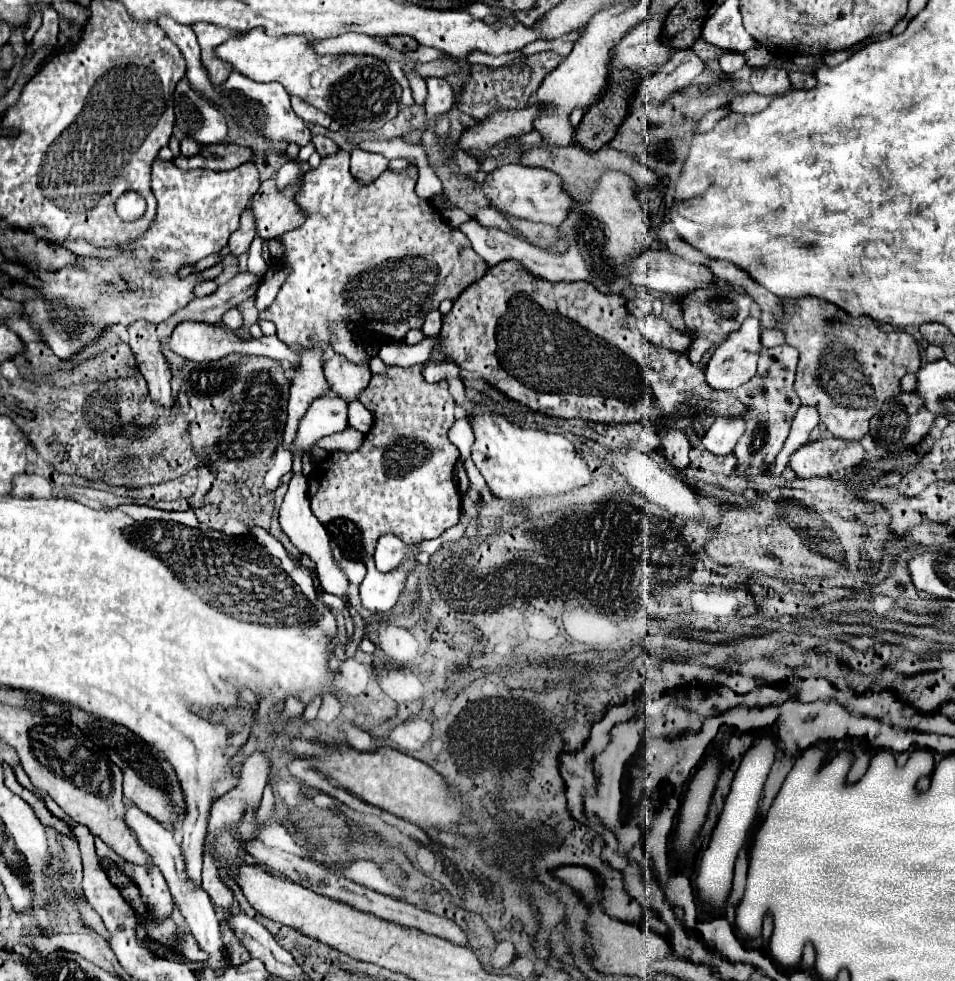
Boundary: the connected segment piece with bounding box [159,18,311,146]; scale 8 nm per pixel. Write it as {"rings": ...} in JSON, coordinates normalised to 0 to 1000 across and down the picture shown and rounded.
{"rings":[[[166,18],[166,27],[173,31],[173,35],[187,47],[194,63],[196,63],[196,82],[198,86],[210,94],[221,106],[225,106],[229,112],[238,114],[246,126],[254,128],[261,137],[265,139],[273,139],[280,143],[301,143],[301,145],[309,145],[313,149],[319,149],[326,141],[326,135],[321,130],[321,126],[307,114],[305,104],[303,104],[303,96],[301,92],[290,86],[275,86],[275,84],[267,84],[250,73],[242,73],[240,80],[234,86],[223,86],[223,82],[219,80],[219,73],[213,69],[210,65],[210,53],[208,53],[208,45],[204,39],[204,33],[198,27],[185,24],[179,18]]]}

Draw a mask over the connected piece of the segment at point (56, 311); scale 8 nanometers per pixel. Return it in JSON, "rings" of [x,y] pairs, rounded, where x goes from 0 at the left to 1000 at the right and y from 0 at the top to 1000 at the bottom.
{"rings":[[[179,163],[160,165],[158,175],[158,194],[164,202],[164,220],[158,226],[156,234],[135,251],[125,251],[129,255],[127,261],[116,265],[106,263],[87,263],[83,261],[83,271],[70,271],[60,277],[37,275],[37,279],[47,287],[43,294],[43,304],[28,306],[24,310],[26,320],[43,332],[43,340],[53,353],[53,357],[70,367],[74,361],[83,359],[89,351],[97,349],[102,340],[114,330],[135,332],[141,326],[154,328],[171,328],[192,312],[196,312],[202,302],[202,292],[208,287],[204,279],[198,279],[194,285],[185,283],[183,277],[194,269],[204,269],[217,259],[225,259],[238,251],[240,241],[250,232],[250,220],[257,216],[263,200],[269,196],[273,183],[265,165],[257,165],[250,171],[240,175],[223,175],[223,173],[187,173]]]}

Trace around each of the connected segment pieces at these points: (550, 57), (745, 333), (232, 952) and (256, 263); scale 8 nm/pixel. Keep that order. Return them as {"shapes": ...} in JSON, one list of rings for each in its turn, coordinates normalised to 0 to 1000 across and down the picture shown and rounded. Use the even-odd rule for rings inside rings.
{"shapes":[[[[564,53],[554,57],[552,69],[493,69],[493,77],[485,90],[483,102],[479,102],[479,110],[485,116],[495,118],[497,122],[506,122],[518,110],[548,110],[554,104],[554,98],[564,90],[569,80],[587,63],[587,57],[581,53]]],[[[782,324],[778,328],[778,332],[763,340],[761,347],[757,351],[751,353],[751,357],[747,359],[745,367],[738,373],[738,383],[740,383],[740,391],[747,398],[753,400],[761,400],[761,398],[772,398],[776,391],[780,391],[782,387],[786,387],[786,383],[791,383],[793,379],[793,367],[795,367],[795,359],[797,359],[797,349],[795,349],[795,340],[797,340],[797,330],[793,324]]],[[[231,938],[231,948],[234,948],[234,960],[238,964],[238,981],[242,983],[252,983],[252,981],[259,981],[263,979],[261,970],[254,968],[254,964],[250,962],[250,958],[244,954],[242,946]]],[[[268,240],[265,249],[263,249],[263,253],[261,253],[261,263],[259,263],[261,277],[267,279],[267,281],[271,281],[271,283],[277,281],[277,277],[282,275],[280,267],[273,261],[273,251],[275,251],[275,244]]]]}

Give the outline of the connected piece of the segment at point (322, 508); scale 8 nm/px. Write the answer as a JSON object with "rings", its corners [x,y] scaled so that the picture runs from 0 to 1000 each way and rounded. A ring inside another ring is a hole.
{"rings":[[[409,373],[405,383],[391,383],[386,393],[376,404],[378,412],[393,424],[393,432],[382,444],[382,451],[372,461],[347,461],[338,473],[332,473],[324,485],[326,520],[336,534],[345,534],[351,528],[365,528],[380,544],[382,563],[391,567],[395,550],[401,544],[414,544],[424,555],[439,550],[460,548],[466,540],[476,536],[483,528],[483,502],[474,489],[474,479],[481,469],[481,459],[468,446],[470,436],[476,430],[476,410],[470,402],[468,389],[449,391],[441,383],[443,373],[428,375]]]}

